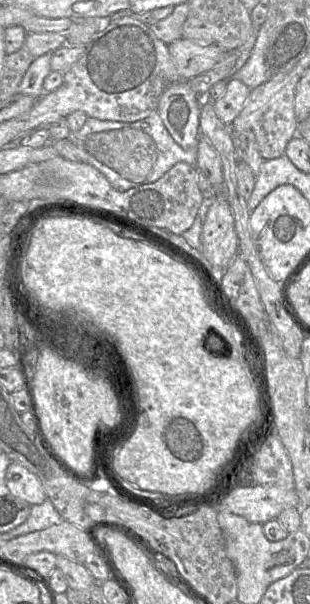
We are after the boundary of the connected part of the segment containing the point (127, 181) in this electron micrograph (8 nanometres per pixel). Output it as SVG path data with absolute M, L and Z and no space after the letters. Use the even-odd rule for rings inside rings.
M157 110L134 122L118 122L87 117L83 126L69 138L78 150L79 161L100 171L117 190L151 183L178 162L195 165L197 149L183 149L169 134Z

